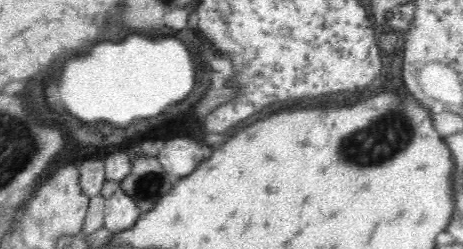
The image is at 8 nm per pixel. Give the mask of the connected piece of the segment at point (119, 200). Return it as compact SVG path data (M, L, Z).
M121 189L106 198L105 204L104 227L112 233L130 229L142 214L134 200Z

